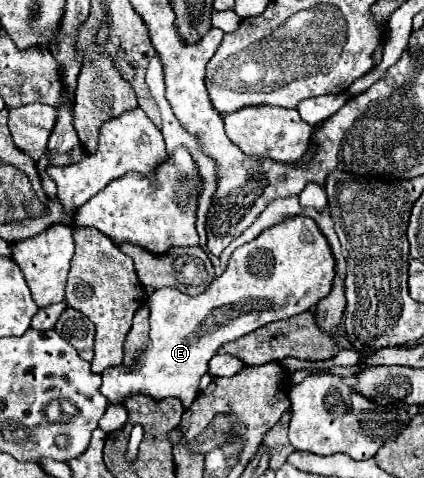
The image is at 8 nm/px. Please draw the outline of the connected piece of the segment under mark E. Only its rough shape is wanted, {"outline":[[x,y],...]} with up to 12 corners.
{"outline":[[283,219],[191,297],[157,289],[149,347],[101,393],[188,409],[223,343],[317,305],[335,259]]}

